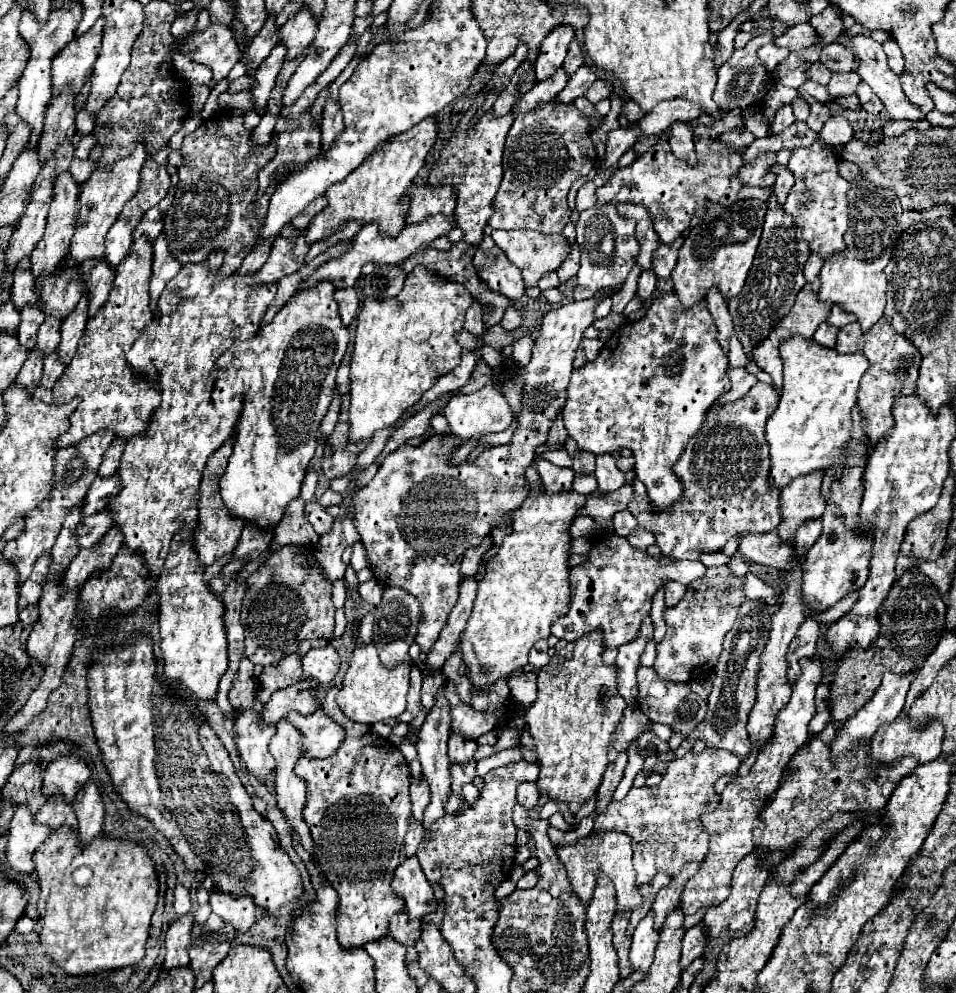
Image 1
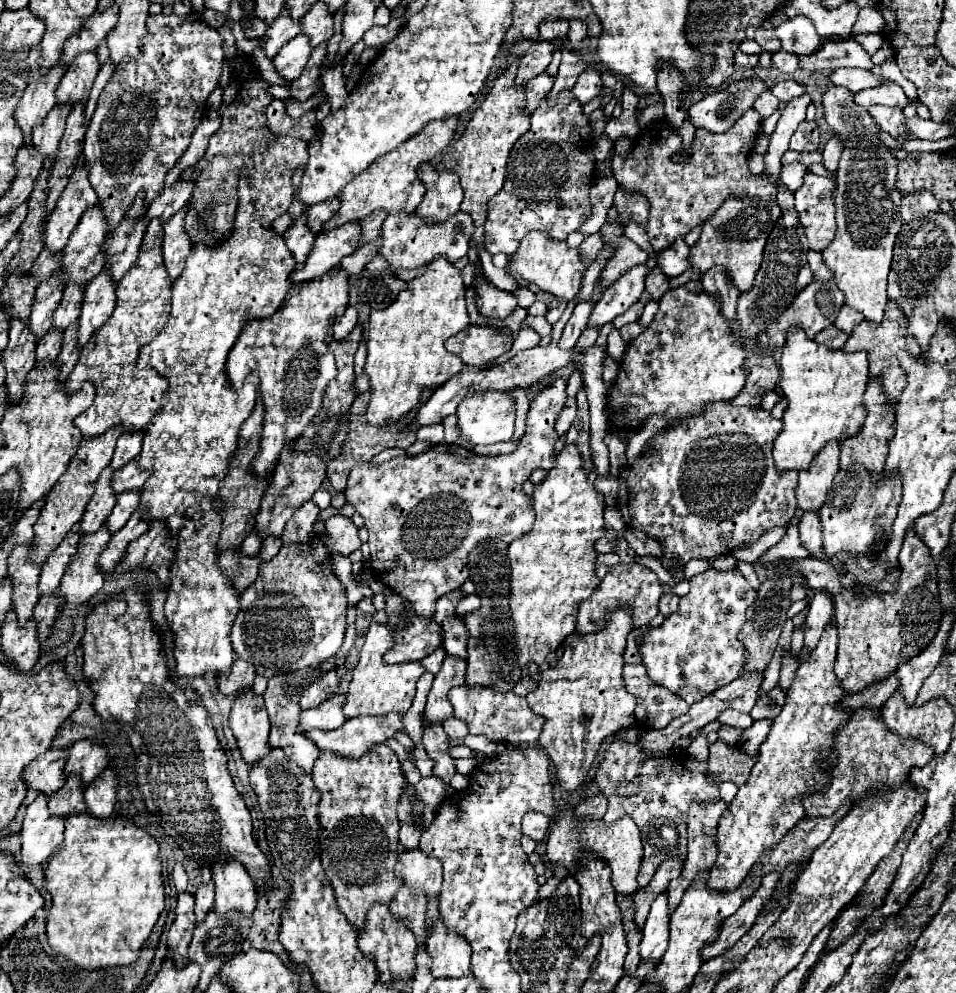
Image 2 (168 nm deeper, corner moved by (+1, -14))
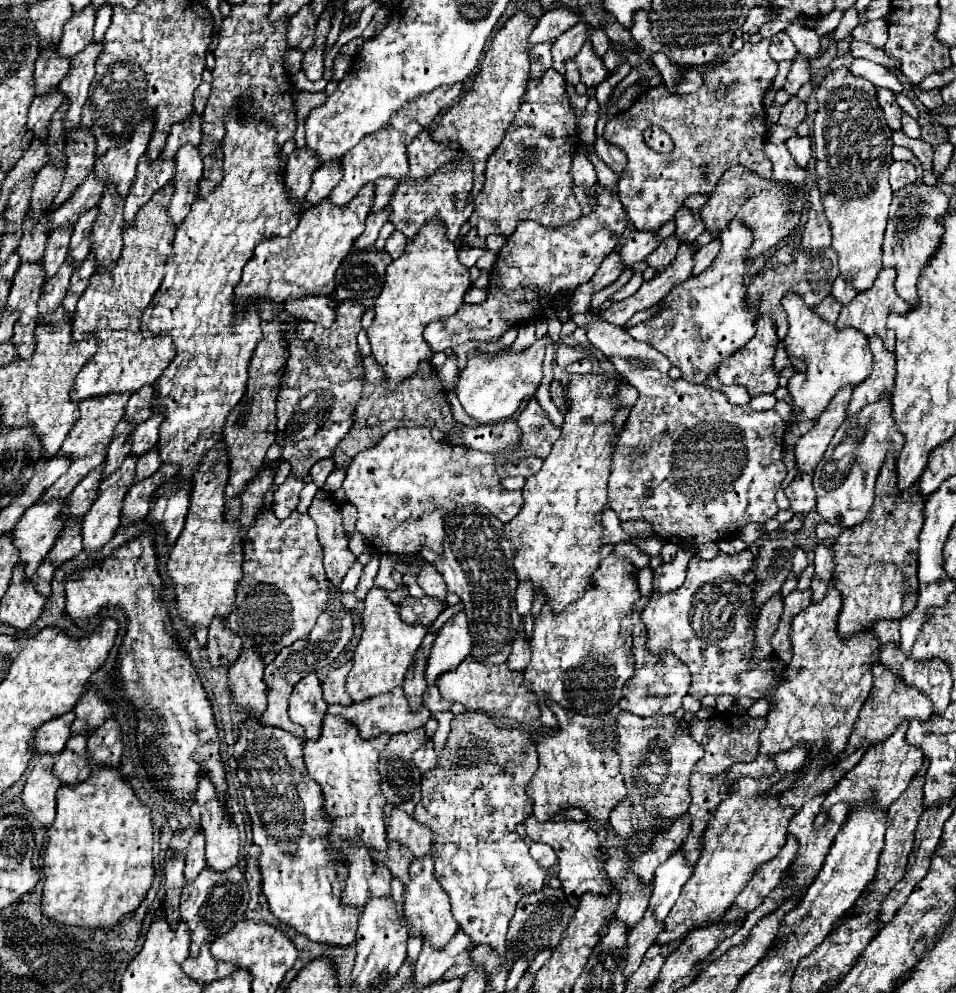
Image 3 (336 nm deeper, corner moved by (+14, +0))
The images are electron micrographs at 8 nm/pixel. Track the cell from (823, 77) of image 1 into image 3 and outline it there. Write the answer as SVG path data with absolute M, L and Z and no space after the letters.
M841 67L823 77L817 87L817 115L813 127L813 143L815 143L815 173L819 179L821 203L825 209L825 217L831 227L833 251L839 257L839 275L853 285L859 293L867 291L873 285L877 273L883 269L881 265L881 243L883 231L887 225L887 213L893 199L893 191L889 185L889 165L891 157L891 129L885 125L885 117L875 99L873 83L867 83L861 77L851 77L849 69Z

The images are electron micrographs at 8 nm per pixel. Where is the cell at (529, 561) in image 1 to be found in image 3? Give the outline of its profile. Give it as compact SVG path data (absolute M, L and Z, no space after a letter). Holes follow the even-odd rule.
M601 369L597 375L571 375L569 387L567 387L567 399L569 399L569 411L565 415L565 423L561 425L561 437L555 441L549 457L543 461L543 467L539 473L529 477L523 487L523 509L517 517L513 517L509 523L503 525L503 533L513 545L513 567L515 575L521 583L531 583L533 593L543 593L545 605L551 607L553 613L561 613L569 603L577 601L585 593L585 585L597 565L599 559L599 547L601 543L601 509L607 507L607 477L609 477L609 465L611 465L611 451L613 451L613 413L615 405L611 397L617 391L617 383L609 379ZM583 417L591 417L591 423L585 423Z

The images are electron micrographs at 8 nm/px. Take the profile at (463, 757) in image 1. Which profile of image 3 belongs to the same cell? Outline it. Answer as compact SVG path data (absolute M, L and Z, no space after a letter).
M433 685L433 689L427 689L427 691L425 691L423 701L425 701L425 707L427 707L431 713L441 713L441 711L449 711L449 709L451 709L451 703L441 699L439 689L437 689L435 685Z

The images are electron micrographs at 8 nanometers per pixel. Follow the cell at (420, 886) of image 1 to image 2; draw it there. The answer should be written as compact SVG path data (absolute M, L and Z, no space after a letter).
M418 847L400 853L394 871L410 891L422 891L426 895L440 895L442 863L438 863L438 859L434 857L422 855Z

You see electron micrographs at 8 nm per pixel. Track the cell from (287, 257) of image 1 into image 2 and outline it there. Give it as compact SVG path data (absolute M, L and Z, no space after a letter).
M302 213L302 215L286 229L284 241L286 241L288 249L290 249L290 251L294 253L294 257L296 257L296 269L304 265L304 261L306 261L312 245L314 245L314 239L316 239L316 235L314 235L314 233L308 229L308 225L306 225L306 213Z

